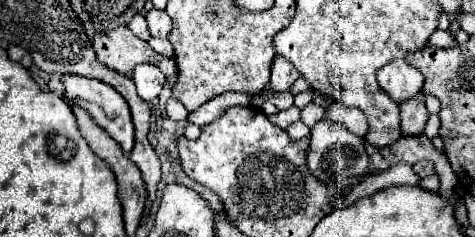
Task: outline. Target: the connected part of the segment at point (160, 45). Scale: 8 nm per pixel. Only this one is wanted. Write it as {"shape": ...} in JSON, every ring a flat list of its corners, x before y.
{"shape":[[151,37,151,39,148,41,148,44,155,52,159,53,160,55,172,57,174,54,173,47,168,39]]}

